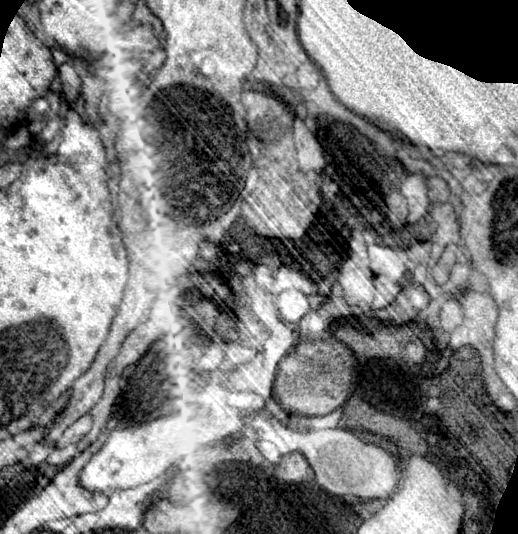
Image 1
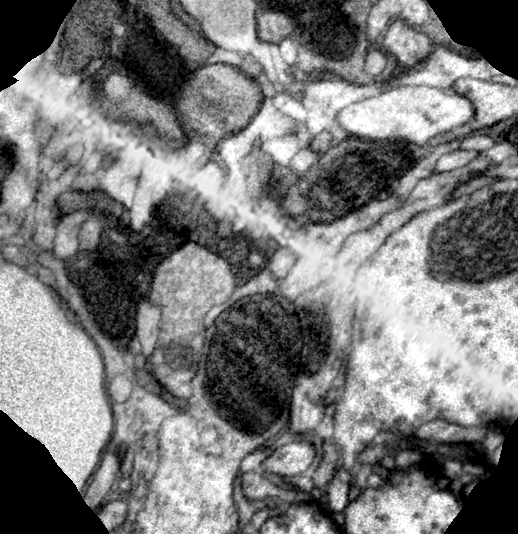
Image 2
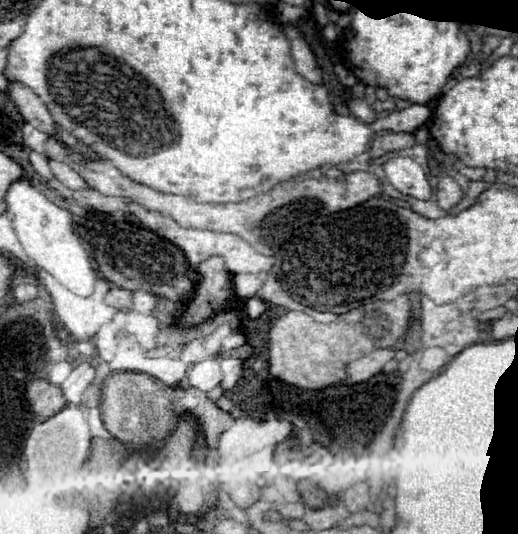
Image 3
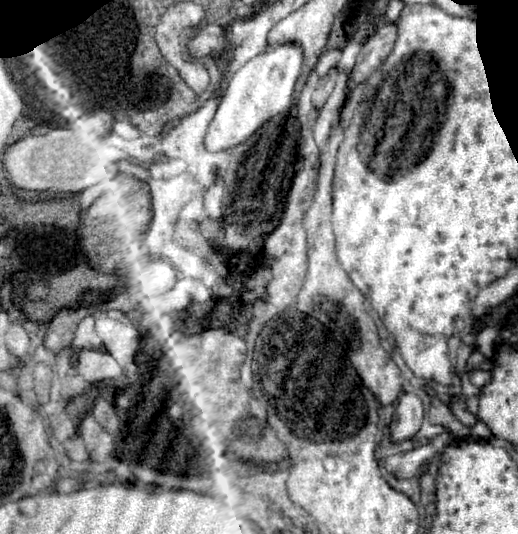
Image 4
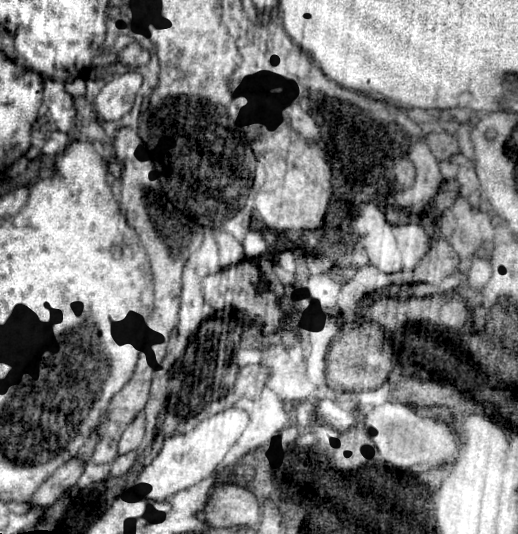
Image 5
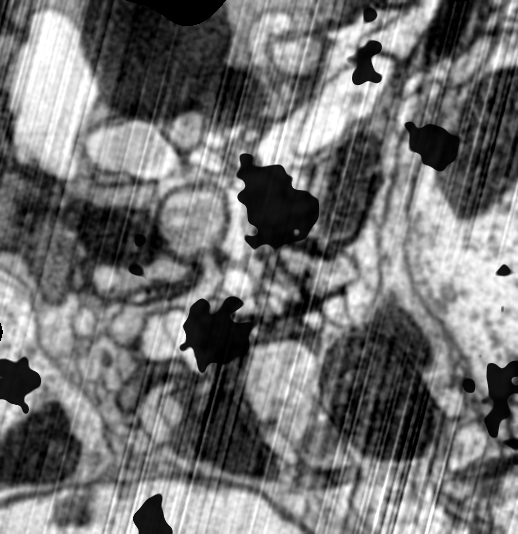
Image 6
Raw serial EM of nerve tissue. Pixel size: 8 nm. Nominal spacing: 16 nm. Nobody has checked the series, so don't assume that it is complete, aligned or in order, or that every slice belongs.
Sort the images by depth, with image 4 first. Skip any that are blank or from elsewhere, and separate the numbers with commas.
4, 1, 2, 3, 6, 5

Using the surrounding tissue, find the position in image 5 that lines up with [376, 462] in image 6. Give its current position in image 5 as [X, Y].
[210, 94]

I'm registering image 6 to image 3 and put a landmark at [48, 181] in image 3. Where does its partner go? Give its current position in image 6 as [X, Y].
[399, 93]

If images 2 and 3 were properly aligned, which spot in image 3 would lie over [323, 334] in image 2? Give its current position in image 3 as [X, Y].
[282, 211]

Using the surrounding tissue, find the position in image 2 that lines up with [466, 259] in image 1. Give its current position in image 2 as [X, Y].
[44, 158]

